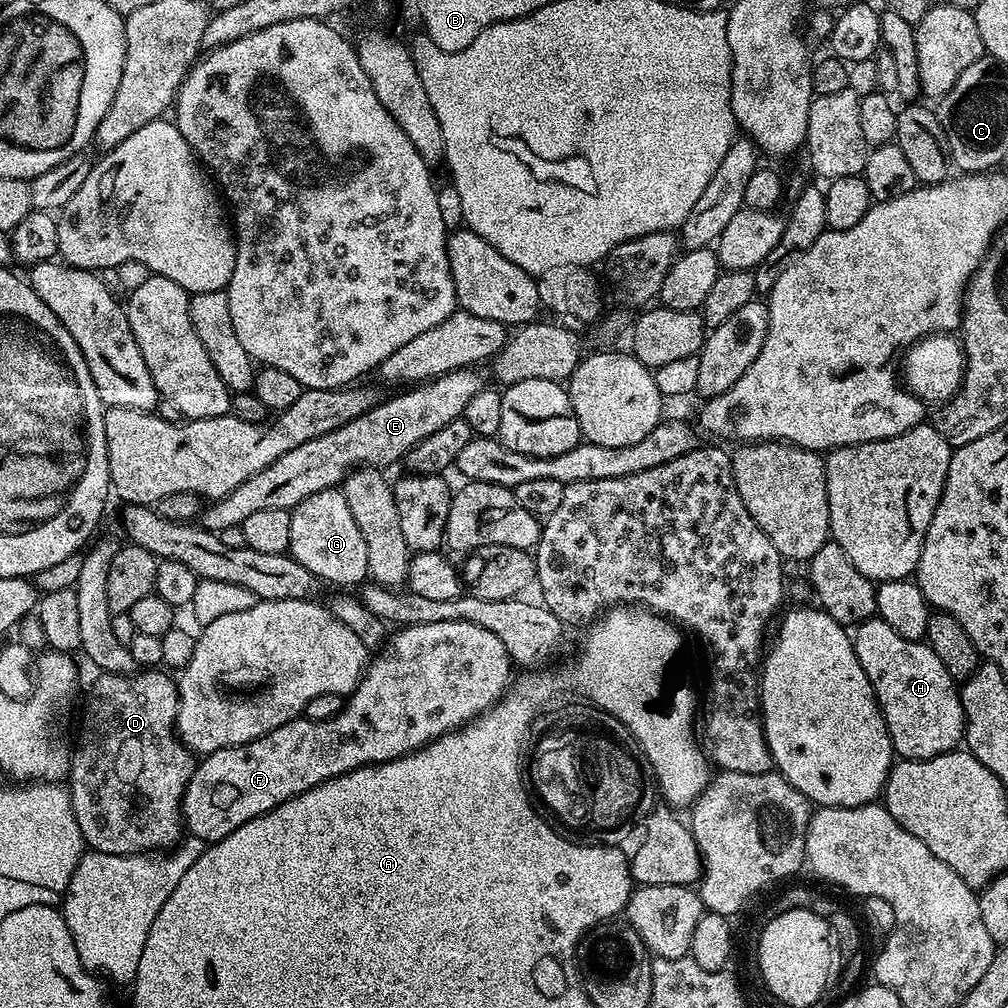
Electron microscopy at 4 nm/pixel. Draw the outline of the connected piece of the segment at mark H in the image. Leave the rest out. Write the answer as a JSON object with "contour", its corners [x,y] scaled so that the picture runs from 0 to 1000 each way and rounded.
{"contour":[[[872,613],[848,620],[845,640],[863,673],[869,699],[877,709],[885,744],[898,754],[922,754],[945,745],[956,734],[956,705],[949,676],[917,635],[900,635]]]}

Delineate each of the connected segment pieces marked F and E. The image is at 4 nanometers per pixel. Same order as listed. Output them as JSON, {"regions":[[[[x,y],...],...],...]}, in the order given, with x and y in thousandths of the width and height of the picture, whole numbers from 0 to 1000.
{"regions":[[[[423,617],[423,621],[406,619],[398,622],[396,625],[390,626],[384,632],[381,641],[366,654],[361,664],[361,669],[357,673],[357,680],[349,686],[348,690],[342,693],[341,702],[331,712],[326,714],[295,712],[284,716],[284,720],[276,720],[276,724],[268,724],[268,728],[264,728],[247,738],[205,747],[195,757],[192,768],[185,782],[181,803],[182,820],[189,828],[205,835],[213,835],[224,831],[224,827],[236,823],[236,819],[248,815],[248,812],[256,812],[260,808],[272,804],[280,796],[308,784],[327,772],[349,766],[352,762],[359,761],[360,758],[378,758],[384,754],[393,754],[397,750],[405,750],[408,746],[413,746],[416,742],[421,741],[422,738],[426,738],[428,734],[433,734],[436,730],[441,730],[444,726],[450,726],[452,723],[466,717],[467,714],[471,714],[472,711],[477,710],[478,707],[483,706],[493,694],[501,689],[506,679],[504,670],[508,666],[510,666],[510,660],[502,649],[502,641],[498,641],[498,636],[491,629],[486,629],[486,625],[478,625],[478,621],[470,621],[470,617]]],[[[471,364],[456,365],[452,369],[443,369],[440,373],[432,373],[429,377],[422,377],[421,380],[408,384],[406,387],[396,388],[399,390],[390,397],[378,396],[363,411],[343,419],[343,423],[335,423],[335,427],[319,431],[308,438],[300,438],[300,442],[268,458],[264,466],[256,466],[252,474],[244,474],[240,482],[228,486],[228,490],[224,490],[219,496],[209,497],[199,507],[196,517],[198,523],[215,530],[220,526],[237,524],[244,518],[244,514],[248,514],[248,510],[256,506],[289,506],[296,502],[296,498],[308,494],[308,490],[315,490],[324,484],[340,481],[345,469],[352,468],[358,462],[382,462],[381,460],[389,460],[392,456],[400,457],[405,447],[415,442],[415,438],[419,438],[419,435],[427,435],[427,431],[438,427],[438,423],[443,423],[445,419],[459,414],[462,399],[466,399],[466,395],[470,395],[470,391],[474,391],[482,381],[482,377],[479,377],[472,369],[475,368]]]]}

